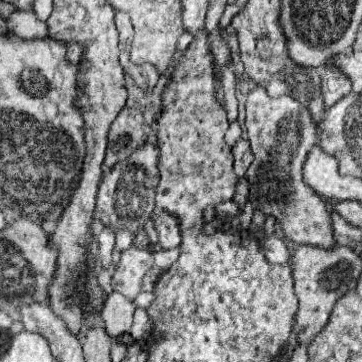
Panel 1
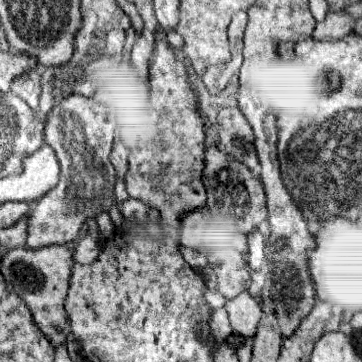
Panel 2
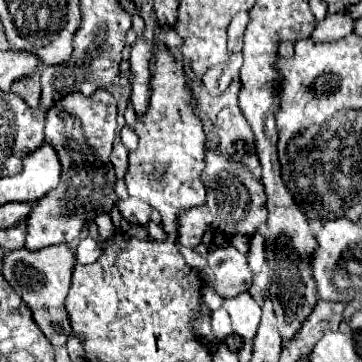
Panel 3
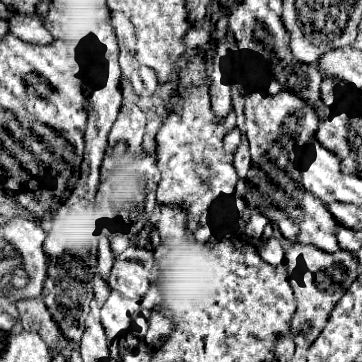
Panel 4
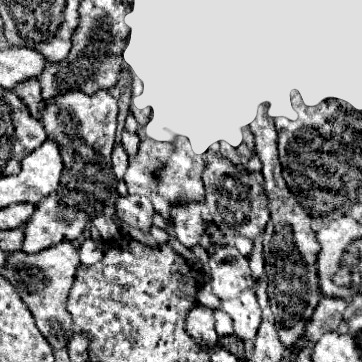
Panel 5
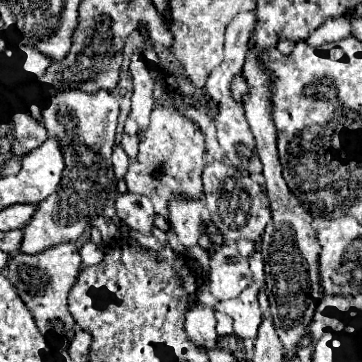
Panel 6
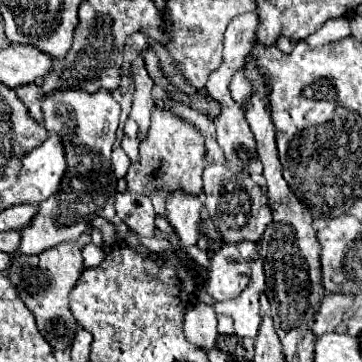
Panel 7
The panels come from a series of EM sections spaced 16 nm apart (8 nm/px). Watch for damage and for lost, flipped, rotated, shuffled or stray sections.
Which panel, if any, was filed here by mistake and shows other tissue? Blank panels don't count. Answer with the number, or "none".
none

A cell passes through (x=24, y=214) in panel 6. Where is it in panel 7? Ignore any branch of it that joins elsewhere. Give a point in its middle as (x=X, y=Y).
(x=14, y=220)

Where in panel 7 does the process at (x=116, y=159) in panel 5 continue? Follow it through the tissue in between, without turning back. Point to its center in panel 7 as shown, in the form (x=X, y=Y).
(x=121, y=162)

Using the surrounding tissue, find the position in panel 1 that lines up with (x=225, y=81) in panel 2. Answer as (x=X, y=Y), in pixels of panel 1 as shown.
(x=136, y=81)

